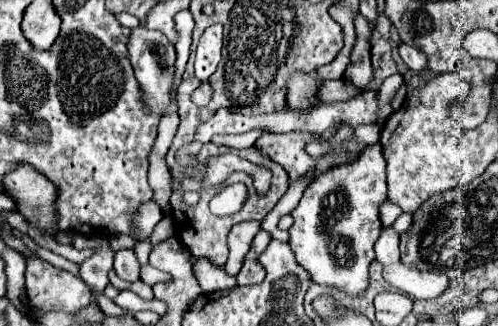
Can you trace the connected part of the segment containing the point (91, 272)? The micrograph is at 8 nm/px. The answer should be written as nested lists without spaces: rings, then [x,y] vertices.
[[[76,233],[72,245],[76,249],[98,249],[96,255],[92,255],[80,265],[80,275],[96,293],[102,293],[102,289],[108,285],[108,273],[112,269],[114,259],[114,251],[110,249],[108,241]]]

